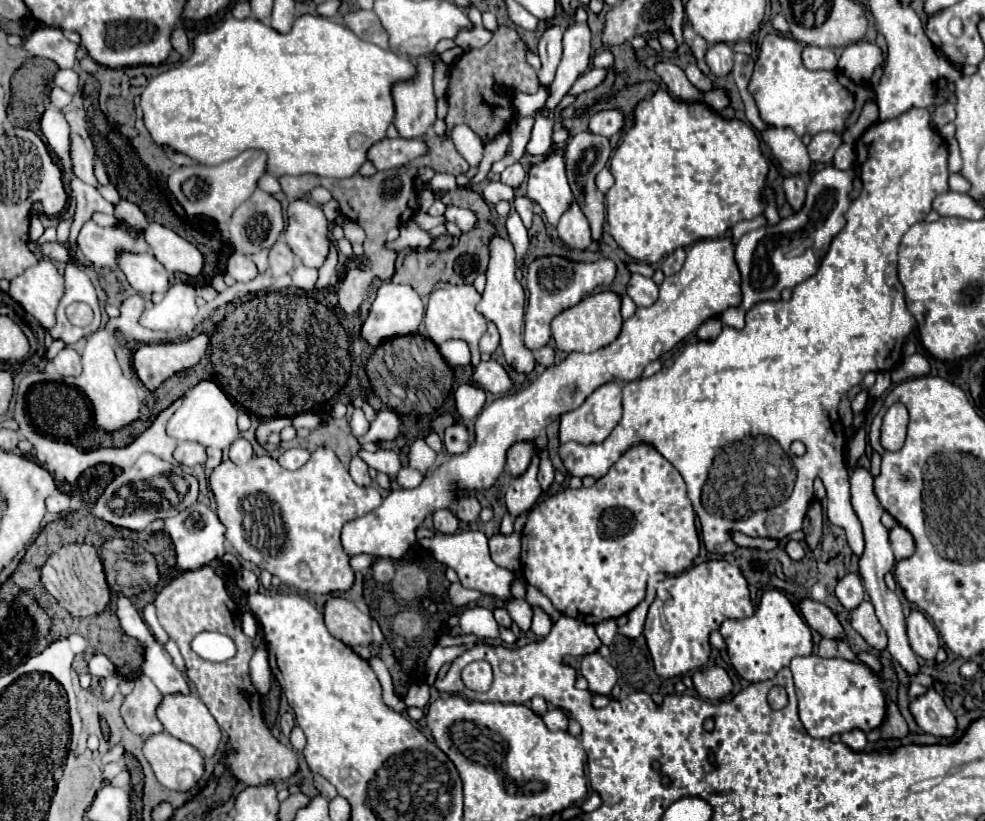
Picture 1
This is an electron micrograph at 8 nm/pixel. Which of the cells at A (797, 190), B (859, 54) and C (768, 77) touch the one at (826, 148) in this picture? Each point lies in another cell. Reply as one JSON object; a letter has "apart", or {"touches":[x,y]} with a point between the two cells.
{"A":"apart","B":"apart","C":{"touches":[827,130]}}

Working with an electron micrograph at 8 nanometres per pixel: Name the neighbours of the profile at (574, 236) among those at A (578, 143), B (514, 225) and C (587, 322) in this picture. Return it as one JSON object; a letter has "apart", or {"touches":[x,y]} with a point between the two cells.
{"A":{"touches":[585,218]},"B":"apart","C":"apart"}

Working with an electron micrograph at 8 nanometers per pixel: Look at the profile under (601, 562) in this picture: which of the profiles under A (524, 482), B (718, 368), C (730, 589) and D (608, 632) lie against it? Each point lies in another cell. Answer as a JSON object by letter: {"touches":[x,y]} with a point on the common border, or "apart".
{"A":{"touches":[536,502]},"B":{"touches":[667,460]},"C":{"touches":[678,573]},"D":{"touches":[605,620]}}

